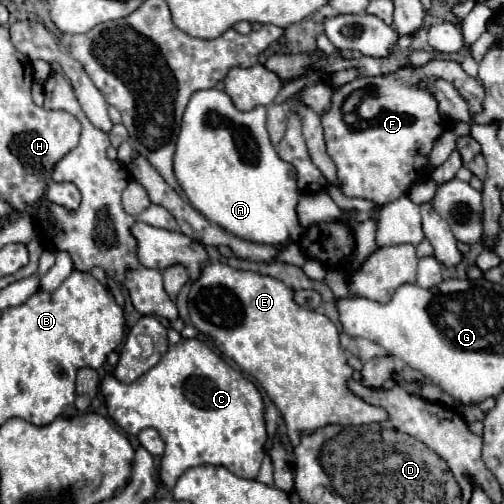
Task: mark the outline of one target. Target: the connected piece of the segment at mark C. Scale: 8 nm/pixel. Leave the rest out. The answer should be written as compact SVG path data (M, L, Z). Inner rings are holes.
M200 340L170 346L164 358L138 380L124 384L106 374L100 382L108 416L128 434L156 428L166 442L160 478L172 488L184 470L200 464L224 466L240 478L256 478L266 442L264 404L256 386Z

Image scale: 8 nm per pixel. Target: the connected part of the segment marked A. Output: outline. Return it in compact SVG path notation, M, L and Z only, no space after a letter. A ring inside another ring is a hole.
M216 88L192 94L178 134L174 174L190 204L234 236L258 244L298 240L304 228L296 222L296 170L274 150L266 132L266 108L240 112L226 92ZM228 124L234 124L234 136Z

